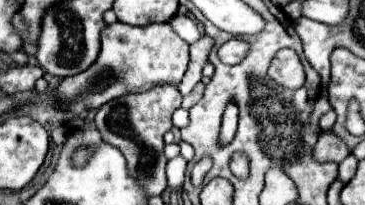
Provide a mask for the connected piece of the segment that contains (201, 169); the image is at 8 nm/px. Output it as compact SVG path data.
M204 157L204 159L200 159L200 161L194 165L194 169L192 169L192 185L194 185L194 187L200 187L200 185L202 185L202 181L204 181L204 177L206 177L206 173L210 171L210 167L212 167L210 157Z

